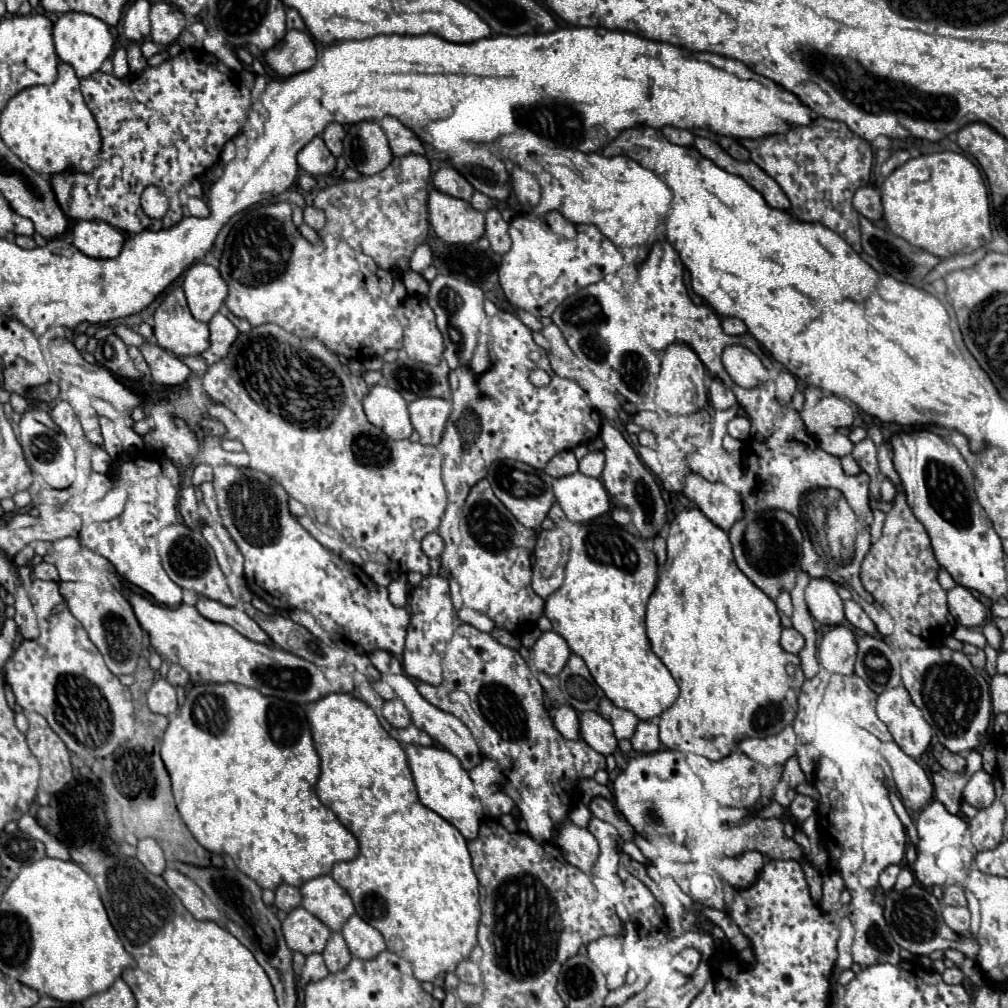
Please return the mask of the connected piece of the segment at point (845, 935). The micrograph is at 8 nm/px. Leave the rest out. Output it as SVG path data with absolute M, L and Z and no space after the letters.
M848 918L842 920L840 930L842 930L842 934L840 934L840 940L838 940L838 960L836 960L836 966L834 966L836 972L848 970L852 966L850 946L852 946L852 940L854 940L854 928L852 928L852 924L850 924Z

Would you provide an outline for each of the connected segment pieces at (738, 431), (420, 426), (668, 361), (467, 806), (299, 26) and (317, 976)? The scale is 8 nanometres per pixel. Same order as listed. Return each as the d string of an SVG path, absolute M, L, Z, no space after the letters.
M744 414L732 418L732 420L728 422L728 434L730 434L732 438L736 438L736 440L746 440L748 434L750 434L750 420L748 420Z
M420 398L408 404L414 430L420 434L420 444L438 446L452 412L452 404L440 398Z
M674 342L664 350L664 356L662 356L662 370L660 370L658 388L656 388L656 402L672 414L698 412L708 402L706 378L708 378L708 372L702 360L698 358L698 354L688 344Z
M406 746L404 750L408 754L408 764L416 782L420 802L438 816L442 816L446 822L450 822L466 838L466 842L474 840L478 836L480 820L484 816L484 806L474 790L472 780L468 778L468 772L460 766L460 760L456 760L456 756L438 746Z
M292 8L286 10L286 28L288 30L306 30L300 14L296 10L292 10Z
M310 954L310 956L306 958L304 968L302 968L302 980L304 980L306 984L310 984L310 982L322 980L324 976L328 976L328 968L324 966L322 954Z

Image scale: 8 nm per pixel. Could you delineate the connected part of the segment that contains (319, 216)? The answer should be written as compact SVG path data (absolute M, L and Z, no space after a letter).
M306 206L306 208L304 208L304 222L306 222L310 228L314 228L314 230L322 230L324 224L326 224L326 216L324 216L322 210L318 210L318 208L314 208L314 206Z

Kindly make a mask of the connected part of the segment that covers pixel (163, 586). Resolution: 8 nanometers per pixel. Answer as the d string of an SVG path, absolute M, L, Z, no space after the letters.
M166 458L140 460L140 462L124 460L118 466L118 480L132 484L126 508L118 518L102 520L108 522L96 524L86 536L86 548L104 556L126 582L150 594L156 604L166 608L176 608L182 604L182 588L174 584L164 572L158 556L156 536L162 528L178 522L178 512L176 512L178 490L180 490L178 468Z

